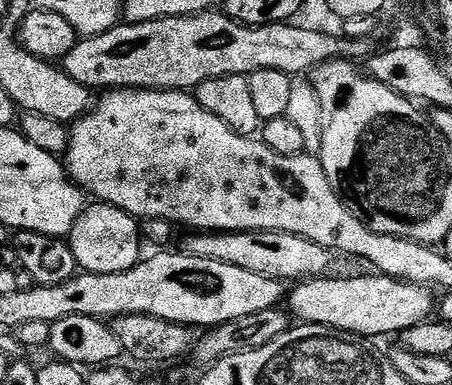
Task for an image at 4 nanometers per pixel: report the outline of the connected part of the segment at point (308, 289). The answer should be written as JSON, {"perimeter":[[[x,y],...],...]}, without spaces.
{"perimeter":[[[370,274],[374,276],[350,276],[347,280],[328,280],[330,278],[310,278],[299,283],[294,293],[289,293],[289,311],[299,321],[308,324],[323,324],[329,328],[335,328],[343,334],[353,334],[358,338],[366,336],[390,336],[407,332],[412,326],[423,324],[425,320],[431,319],[436,308],[436,296],[429,287],[420,284],[405,284],[403,280],[393,280],[391,276],[381,274]]]}

